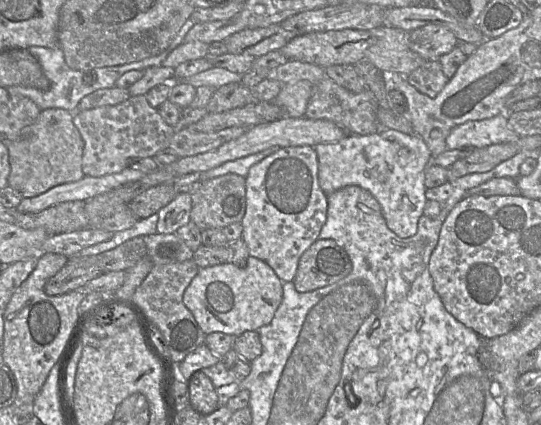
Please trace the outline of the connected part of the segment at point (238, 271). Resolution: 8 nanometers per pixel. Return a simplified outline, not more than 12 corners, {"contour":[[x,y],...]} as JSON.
{"contour":[[265,261],[199,268],[183,303],[201,330],[269,324],[283,281]]}

